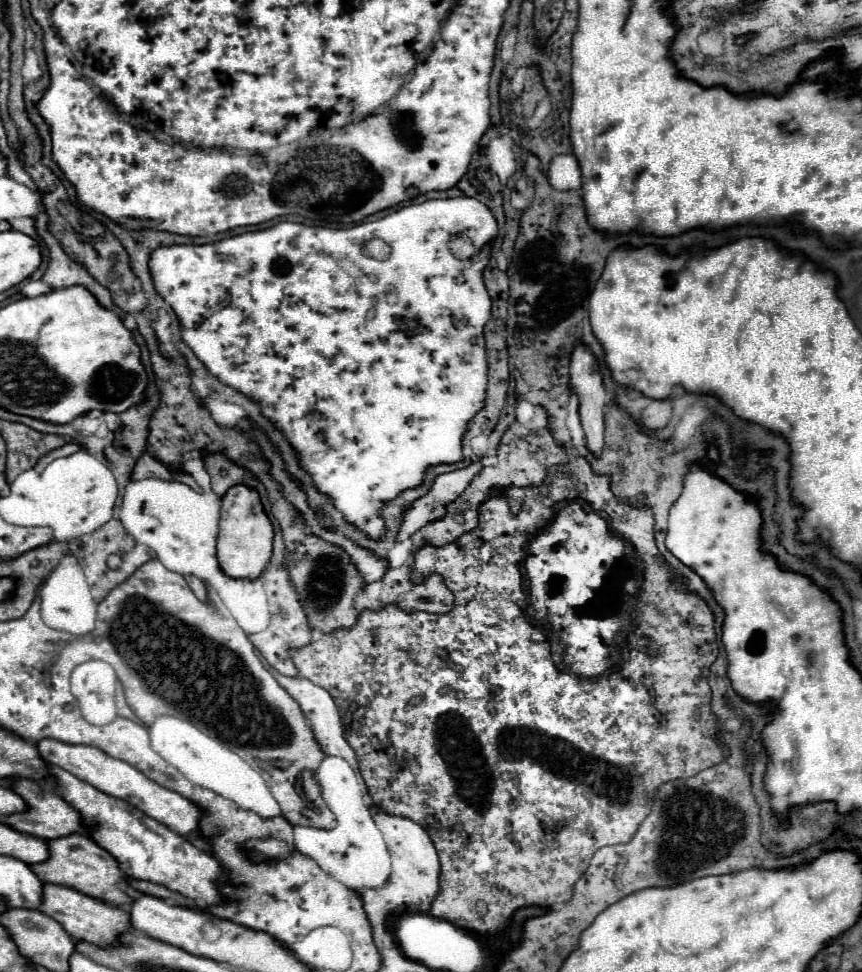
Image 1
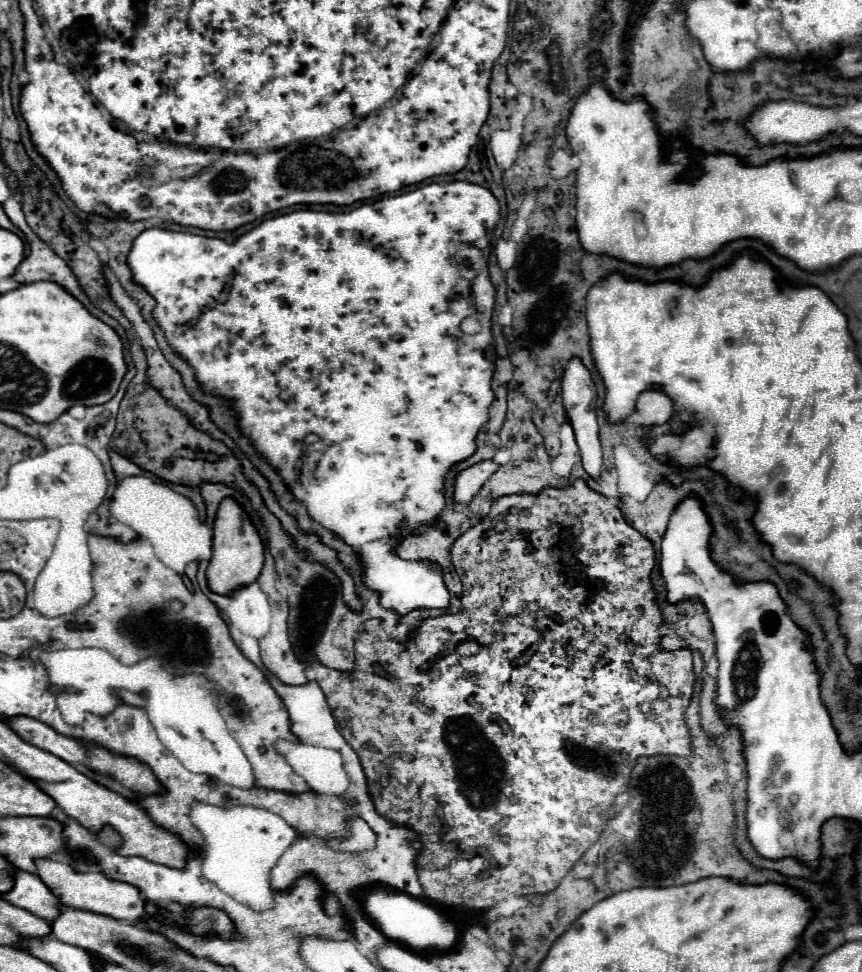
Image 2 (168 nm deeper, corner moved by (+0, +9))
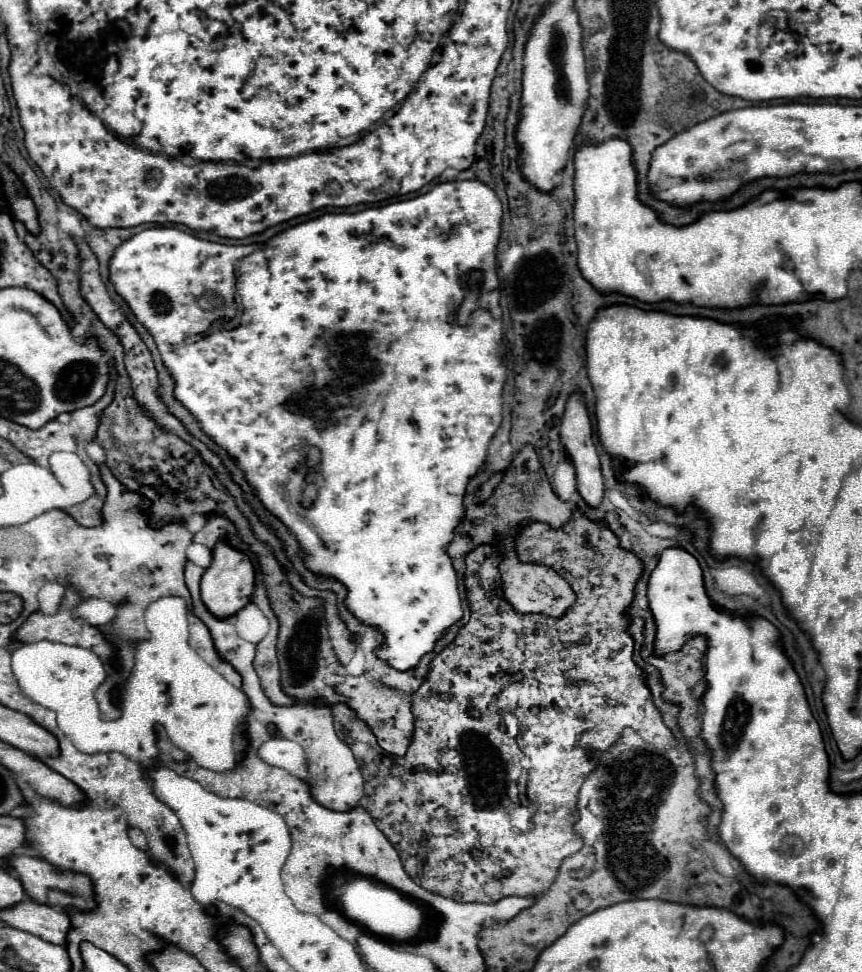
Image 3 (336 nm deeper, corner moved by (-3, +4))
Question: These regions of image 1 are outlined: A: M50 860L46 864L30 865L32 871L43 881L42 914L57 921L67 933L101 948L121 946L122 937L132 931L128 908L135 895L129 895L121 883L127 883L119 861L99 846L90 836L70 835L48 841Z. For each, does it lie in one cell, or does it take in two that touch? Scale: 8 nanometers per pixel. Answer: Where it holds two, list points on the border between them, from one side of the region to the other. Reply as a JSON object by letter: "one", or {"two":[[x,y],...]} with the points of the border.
{"A":{"two":[[44,884],[53,883],[70,886],[109,904],[127,908]]}}

